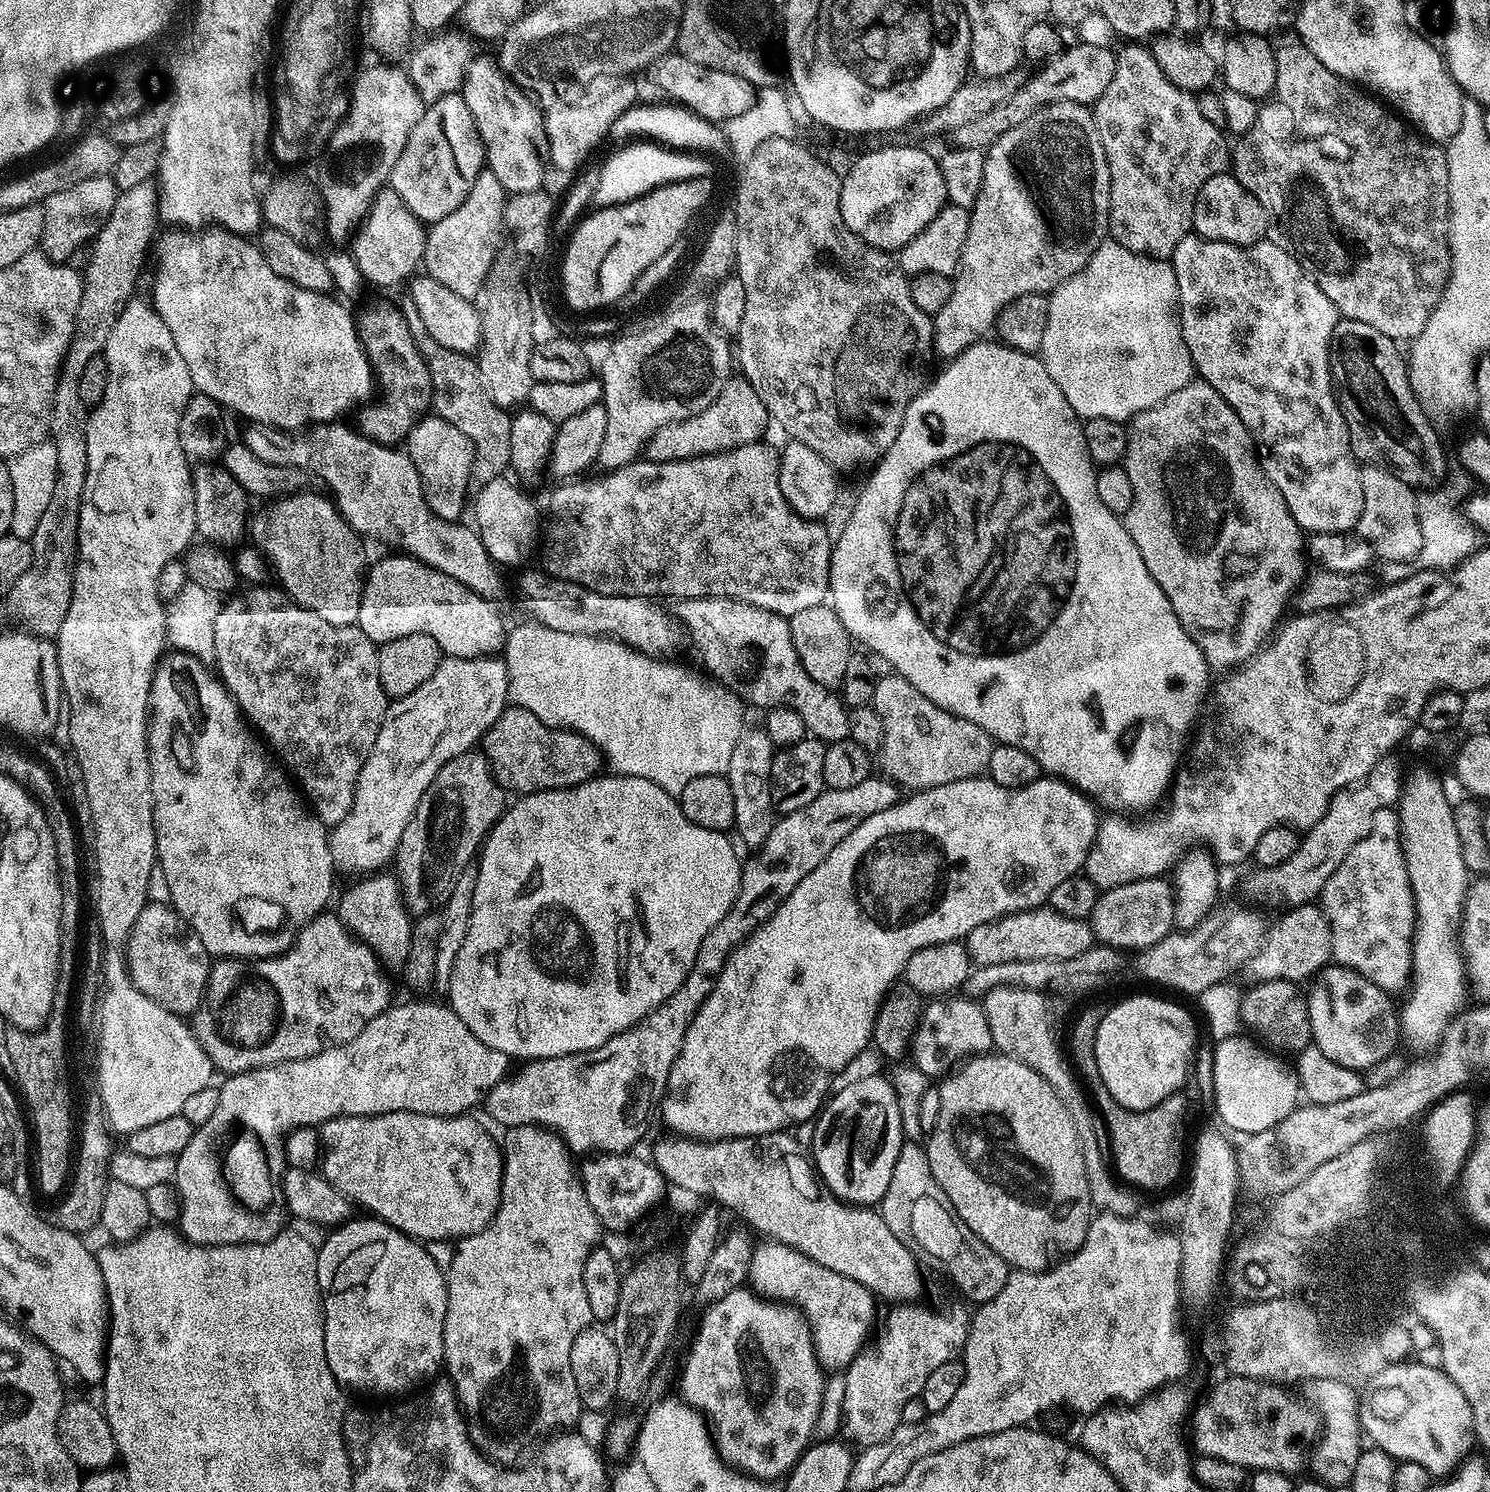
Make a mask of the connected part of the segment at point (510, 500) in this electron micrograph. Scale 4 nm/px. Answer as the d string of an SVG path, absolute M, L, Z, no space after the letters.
M500 476L492 478L481 488L474 502L474 518L476 533L483 548L486 549L488 556L499 565L516 564L522 561L531 552L535 542L537 545L542 524L541 519L540 522L538 520L538 510L535 504L506 478Z

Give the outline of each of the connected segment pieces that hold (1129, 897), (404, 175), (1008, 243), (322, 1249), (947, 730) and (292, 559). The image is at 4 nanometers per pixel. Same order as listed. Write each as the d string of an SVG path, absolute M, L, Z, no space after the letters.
M1153 878L1103 889L1096 897L1090 917L1093 937L1101 945L1119 950L1141 950L1154 946L1171 933L1176 922L1176 901L1173 885L1168 885L1166 881L1164 878Z
M426 113L422 114L422 118L418 118L414 130L408 135L408 140L390 164L390 187L399 194L413 216L421 222L435 222L446 218L450 210L458 210L458 206L462 206L464 201L462 198L454 198L454 194L460 194L462 182L456 182L456 192L454 182L448 182L448 152L446 148L442 148L444 136L438 126L440 120L434 118L436 116L432 116L430 120L430 114Z
M1056 100L1053 104L1046 104L1042 108L1037 108L1035 112L1030 114L1030 118L1026 118L1026 122L1018 122L1018 126L1006 130L1006 134L1002 134L986 149L981 190L970 209L968 233L966 234L966 242L962 246L960 267L954 273L950 302L946 302L946 306L942 306L942 310L936 312L932 325L932 343L935 355L948 356L947 358L959 356L971 344L981 343L982 338L987 337L984 335L988 331L990 333L993 331L999 314L1006 305L1035 292L1051 293L1052 289L1062 282L1066 282L1088 265L1088 259L1092 257L1094 247L1094 239L1092 240L1092 159L1098 156L1099 152L1100 139L1096 133L1096 122L1092 118L1092 108L1089 105L1075 104L1069 100Z
M349 1218L339 1225L319 1245L316 1253L316 1273L318 1286L324 1301L324 1345L326 1362L334 1378L345 1389L353 1388L356 1392L369 1392L372 1396L400 1396L403 1392L412 1392L415 1388L423 1389L429 1382L435 1381L444 1368L444 1323L446 1322L446 1302L448 1301L448 1282L446 1272L435 1264L421 1241L400 1232L394 1225L379 1218L355 1220Z
M887 674L880 676L875 681L871 707L875 708L878 715L882 718L884 727L884 768L889 777L897 785L905 784L908 790L925 790L934 786L942 786L946 782L958 782L971 776L981 775L987 769L990 762L990 754L994 747L992 737L986 734L972 720L958 718L952 712L947 712L938 707L930 698L924 696L910 682L906 682L900 676Z
M308 491L283 497L273 510L268 537L262 545L267 563L272 572L276 571L279 587L296 604L314 610L326 622L356 624L366 579L365 541L346 523L339 507L327 495Z

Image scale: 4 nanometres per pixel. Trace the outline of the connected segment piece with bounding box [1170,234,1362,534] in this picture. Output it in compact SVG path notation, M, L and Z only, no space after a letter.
M1189 234L1178 242L1173 250L1170 263L1176 275L1176 294L1178 297L1178 319L1180 322L1180 336L1190 350L1190 358L1195 375L1205 380L1219 394L1229 406L1242 418L1246 430L1252 436L1256 446L1256 455L1260 458L1260 465L1264 472L1278 486L1282 498L1286 498L1286 506L1290 514L1294 514L1294 522L1308 534L1321 532L1351 533L1362 514L1362 478L1360 477L1361 465L1350 446L1348 423L1344 421L1344 413L1338 407L1338 401L1332 382L1332 365L1330 363L1330 341L1334 334L1334 326L1341 320L1334 302L1318 290L1311 276L1305 272L1300 261L1287 247L1279 248L1271 244L1271 239L1265 238L1259 244L1231 244L1221 240L1203 240L1201 236Z

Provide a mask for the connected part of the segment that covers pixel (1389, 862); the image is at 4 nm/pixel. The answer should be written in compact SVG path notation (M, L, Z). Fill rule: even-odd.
M1379 808L1372 815L1370 834L1366 834L1366 838L1358 841L1350 854L1342 858L1342 866L1330 874L1318 900L1332 931L1332 960L1339 967L1352 968L1389 994L1396 994L1399 988L1409 987L1416 903L1408 881L1404 851L1400 849L1400 817L1392 808Z

